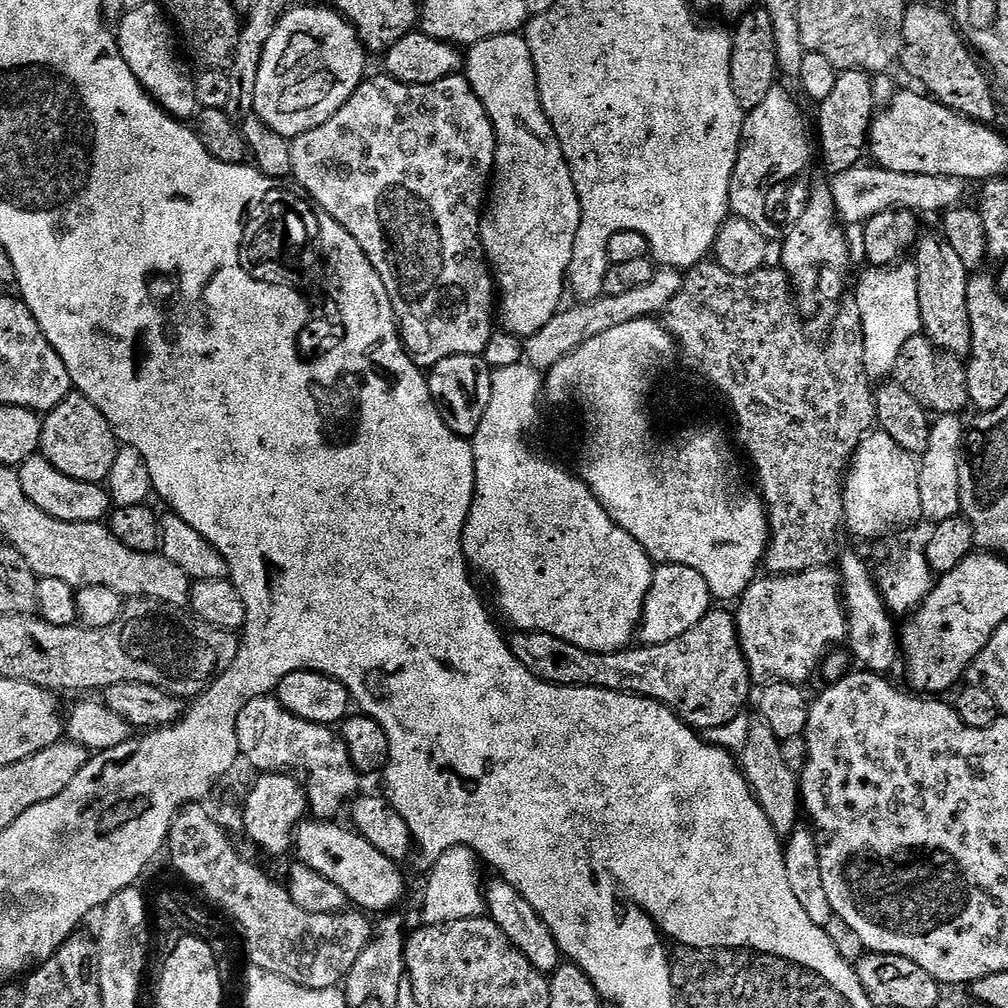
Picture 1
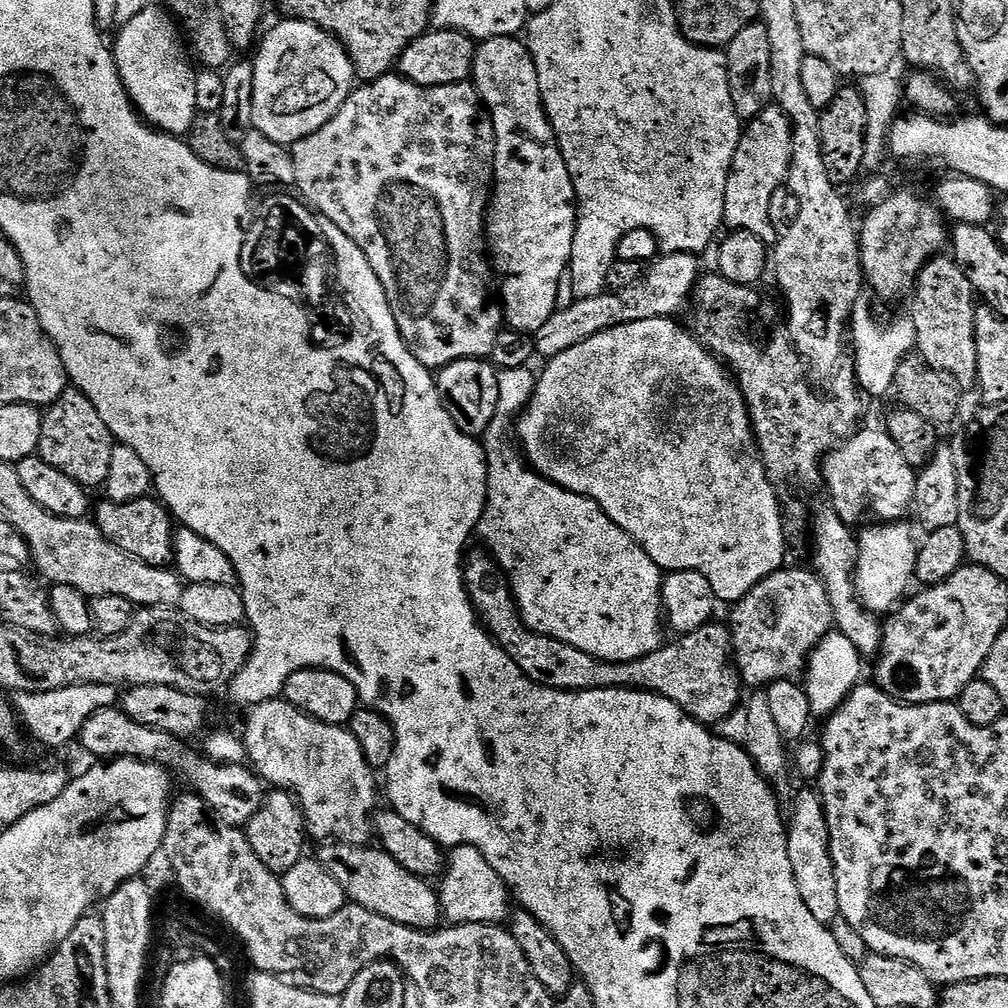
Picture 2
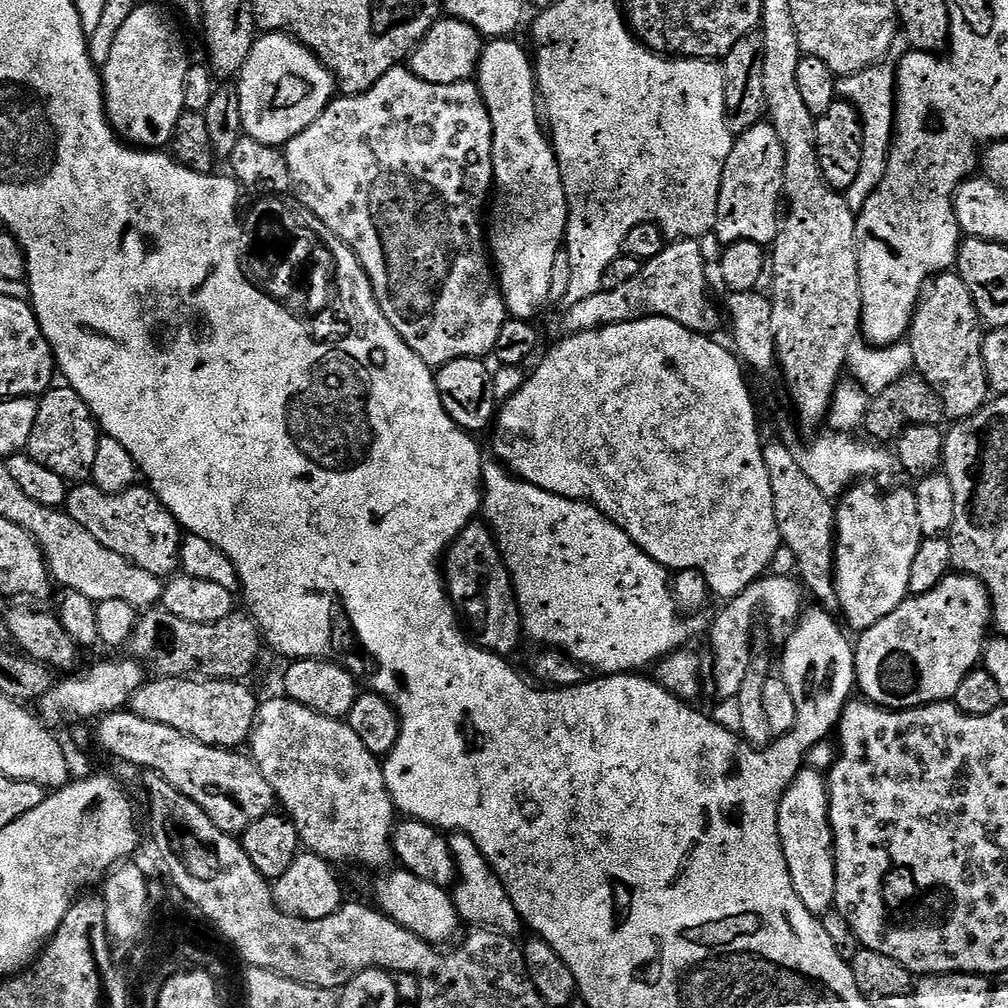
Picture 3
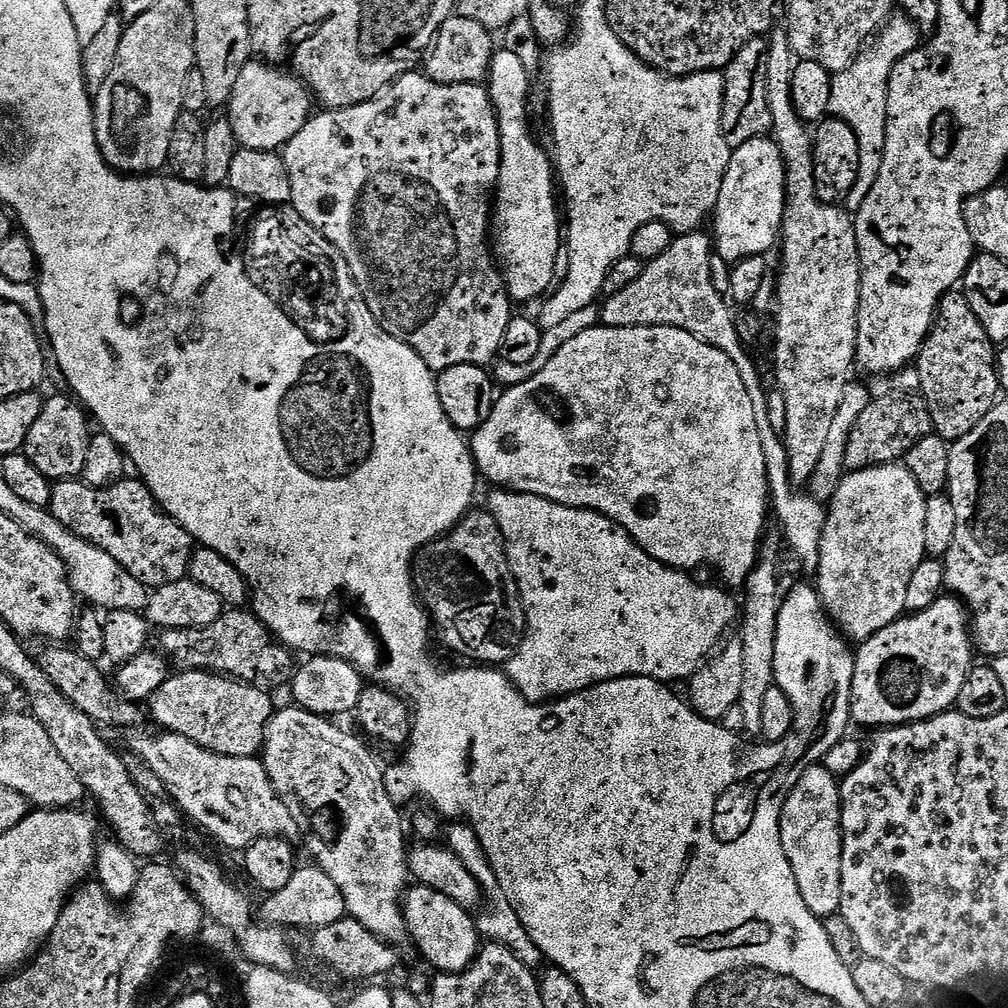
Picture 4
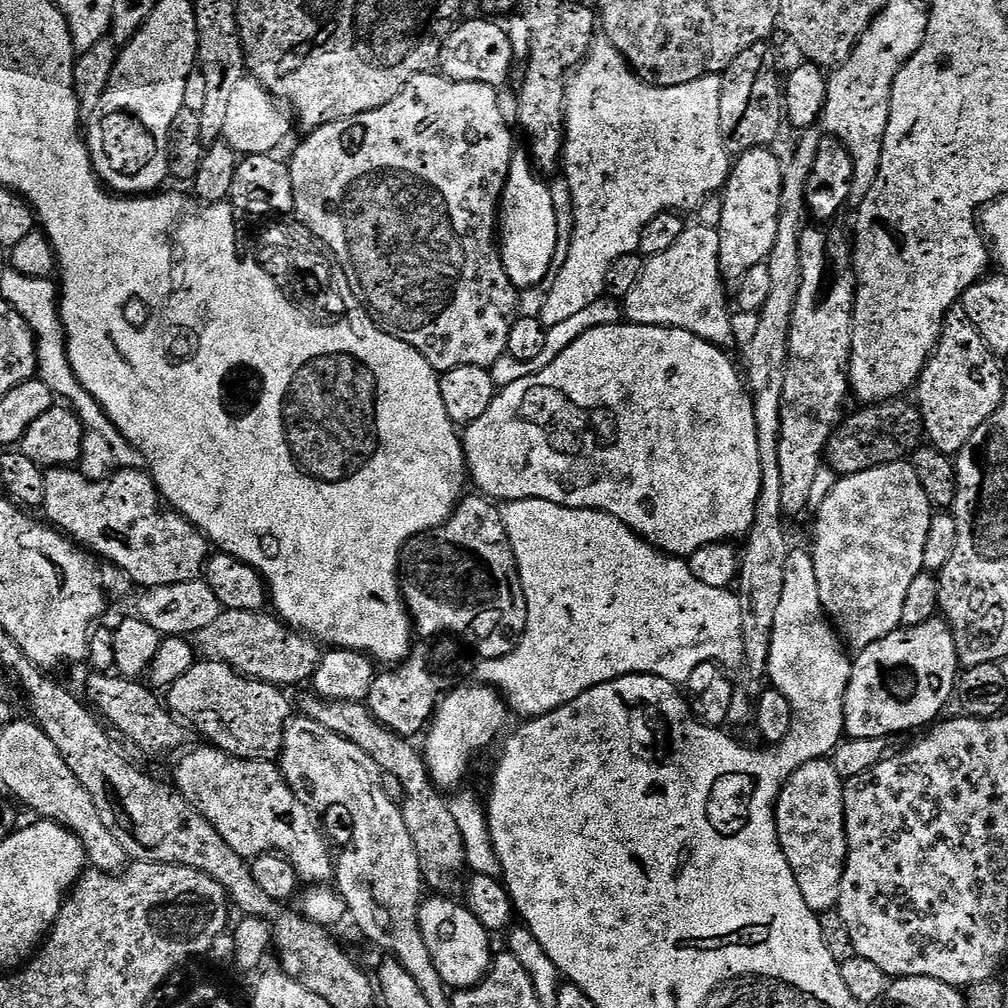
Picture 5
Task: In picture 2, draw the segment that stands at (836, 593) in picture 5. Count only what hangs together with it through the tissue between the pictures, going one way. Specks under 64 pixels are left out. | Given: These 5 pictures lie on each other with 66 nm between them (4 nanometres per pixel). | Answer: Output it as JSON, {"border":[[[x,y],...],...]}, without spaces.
{"border":[[[876,522],[873,528],[868,528],[864,533],[859,533],[855,584],[856,594],[860,603],[869,611],[877,614],[891,613],[901,601],[900,595],[908,588],[908,583],[913,583],[916,571],[916,553],[918,551],[917,537],[912,537],[912,532],[904,522]]]}

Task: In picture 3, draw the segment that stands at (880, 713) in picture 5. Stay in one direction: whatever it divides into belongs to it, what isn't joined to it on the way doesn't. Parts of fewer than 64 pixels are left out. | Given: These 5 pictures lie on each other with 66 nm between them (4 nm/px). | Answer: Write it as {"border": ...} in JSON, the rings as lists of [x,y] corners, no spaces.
{"border":[[[949,574],[933,592],[921,596],[909,595],[890,614],[886,614],[882,622],[863,629],[859,633],[860,641],[855,641],[856,688],[859,695],[879,708],[893,710],[922,708],[925,704],[951,701],[968,672],[981,663],[991,624],[992,600],[986,586],[972,576]]]}

